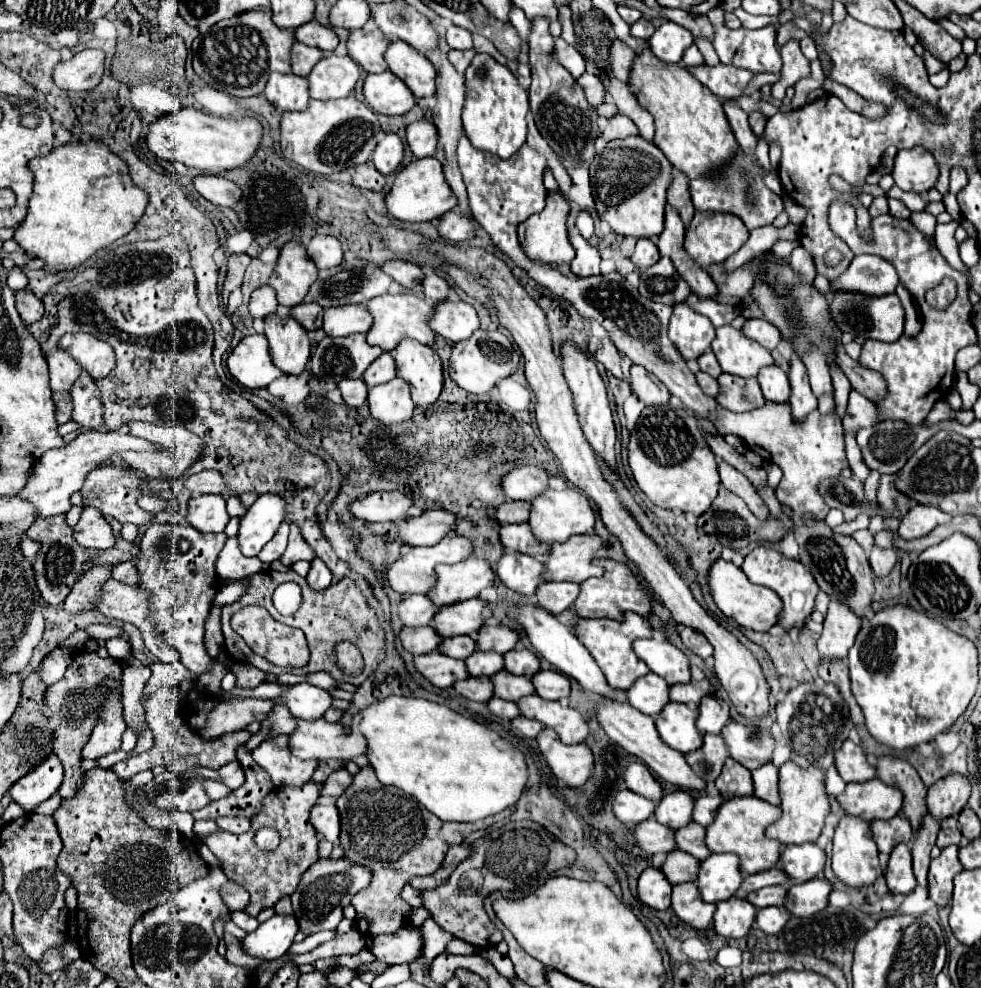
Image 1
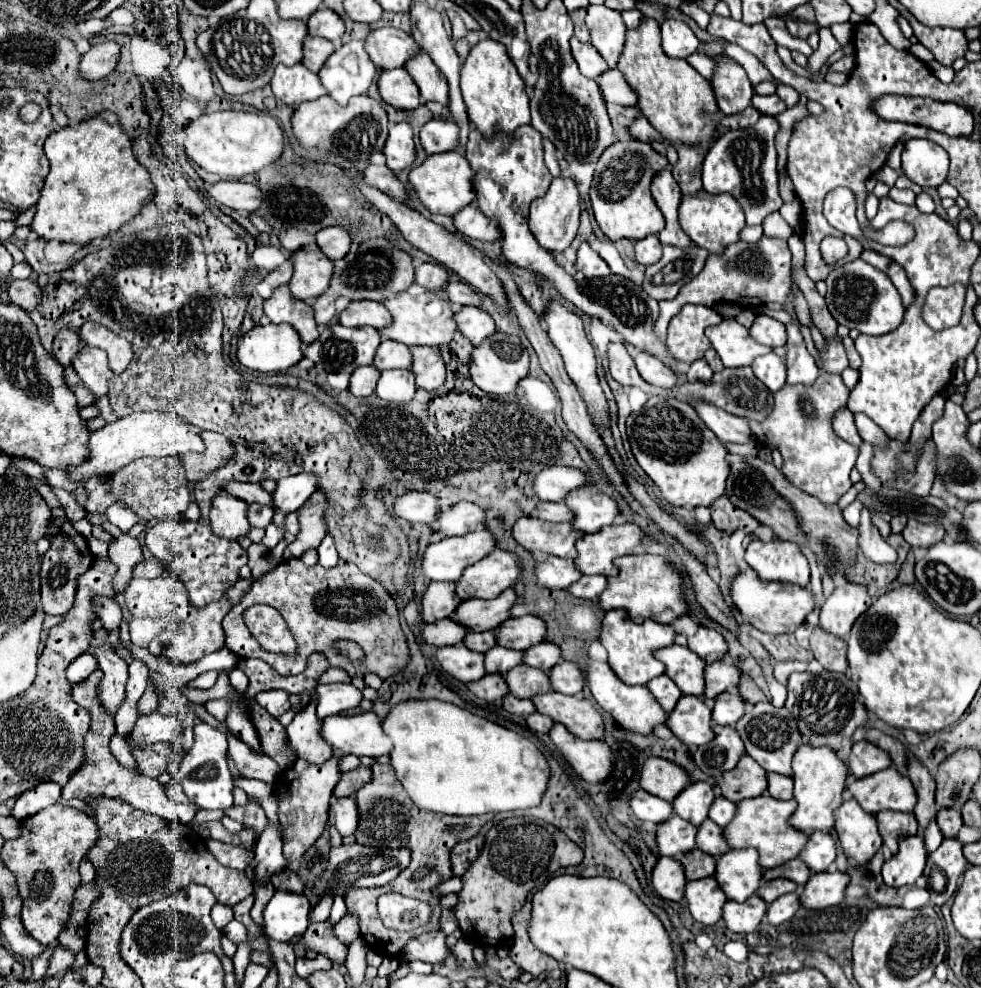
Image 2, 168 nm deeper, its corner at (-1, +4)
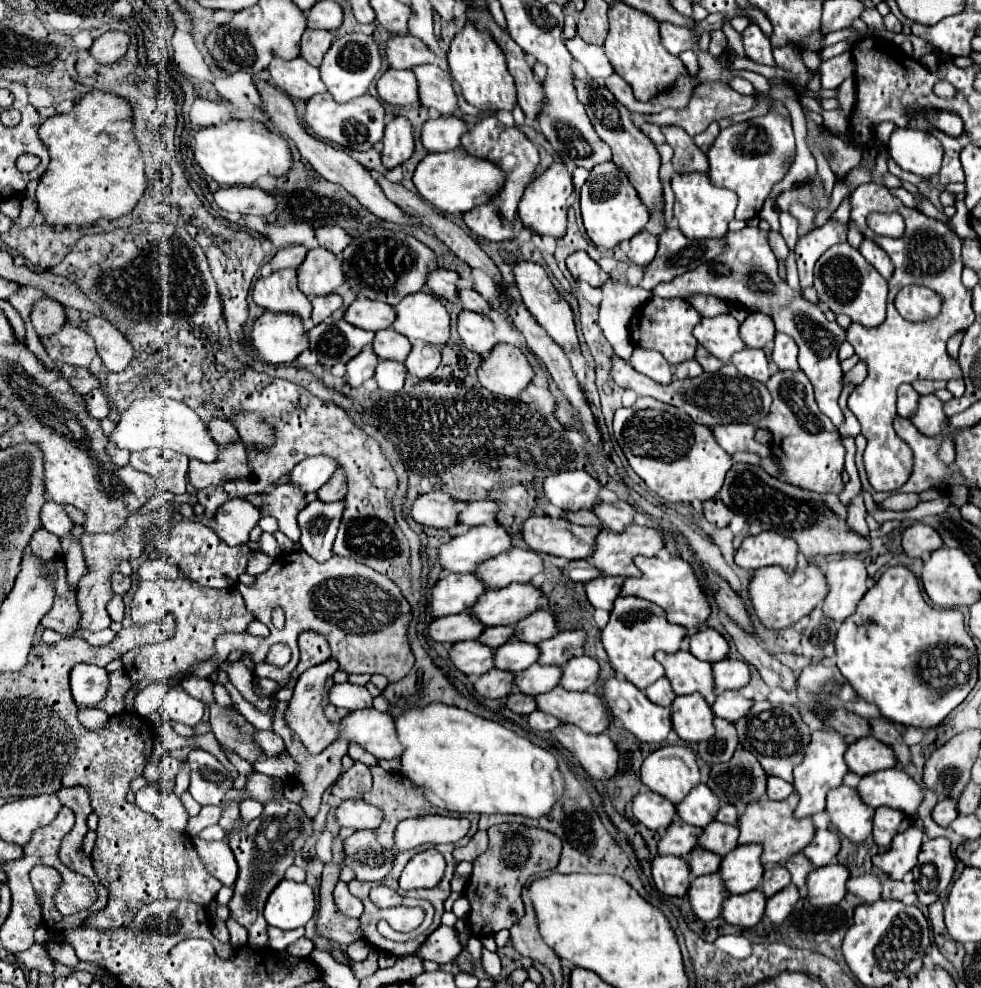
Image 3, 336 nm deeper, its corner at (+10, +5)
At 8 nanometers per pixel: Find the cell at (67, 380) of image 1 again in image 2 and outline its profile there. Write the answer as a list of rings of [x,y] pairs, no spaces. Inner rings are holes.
[[[67,327],[59,329],[55,339],[53,339],[53,355],[55,355],[55,359],[63,367],[67,367],[67,365],[71,365],[71,359],[73,359],[73,355],[77,355],[77,351],[79,351],[79,335],[77,335],[77,331],[67,329]]]

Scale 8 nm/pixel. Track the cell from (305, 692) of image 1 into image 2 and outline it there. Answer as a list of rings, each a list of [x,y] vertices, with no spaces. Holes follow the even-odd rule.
[[[333,683],[333,685],[317,685],[313,691],[319,699],[317,703],[317,715],[321,719],[329,715],[343,713],[347,709],[359,707],[363,693],[355,689],[351,683]]]

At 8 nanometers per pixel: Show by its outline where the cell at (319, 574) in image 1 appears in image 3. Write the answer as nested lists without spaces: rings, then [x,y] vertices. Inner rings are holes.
[[[314,500],[298,514],[298,526],[302,530],[300,544],[314,560],[324,562],[332,556],[332,542],[338,532],[340,516],[342,500],[332,504]]]

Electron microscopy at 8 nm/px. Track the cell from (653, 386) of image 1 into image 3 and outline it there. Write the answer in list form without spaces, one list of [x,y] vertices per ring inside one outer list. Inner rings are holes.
[[[640,346],[634,348],[630,356],[630,364],[640,374],[656,380],[658,384],[668,384],[672,380],[672,368],[666,358],[656,350],[644,350]]]

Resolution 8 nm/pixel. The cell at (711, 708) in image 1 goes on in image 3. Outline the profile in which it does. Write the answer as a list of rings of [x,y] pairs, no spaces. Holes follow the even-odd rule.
[[[726,690],[716,696],[712,712],[718,718],[724,718],[728,722],[736,722],[738,718],[742,718],[750,710],[750,706],[752,706],[752,702],[746,700],[744,696],[740,696],[738,690]]]

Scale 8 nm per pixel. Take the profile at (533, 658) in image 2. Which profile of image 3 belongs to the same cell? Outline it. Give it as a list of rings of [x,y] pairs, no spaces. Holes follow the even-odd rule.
[[[566,630],[548,638],[546,642],[536,644],[540,650],[538,664],[564,666],[572,658],[572,648],[580,648],[586,634],[582,630]]]

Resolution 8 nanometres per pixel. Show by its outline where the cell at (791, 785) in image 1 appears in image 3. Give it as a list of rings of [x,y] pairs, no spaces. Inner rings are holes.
[[[824,730],[812,732],[804,760],[794,768],[794,790],[800,796],[800,802],[794,810],[794,818],[808,818],[818,812],[824,812],[826,794],[836,786],[840,786],[842,776],[848,772],[848,766],[844,762],[844,752],[846,744],[838,732],[824,732]]]

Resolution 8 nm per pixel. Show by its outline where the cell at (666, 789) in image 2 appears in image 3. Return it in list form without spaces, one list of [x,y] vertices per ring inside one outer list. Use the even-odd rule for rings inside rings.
[[[662,746],[644,760],[640,780],[646,788],[676,804],[700,782],[696,756],[686,746]]]

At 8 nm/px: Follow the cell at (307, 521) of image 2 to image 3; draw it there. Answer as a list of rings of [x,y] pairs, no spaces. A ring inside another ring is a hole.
[[[336,470],[336,474],[332,474],[332,478],[318,490],[318,500],[322,502],[336,502],[342,500],[346,494],[346,478],[344,478],[344,470]]]

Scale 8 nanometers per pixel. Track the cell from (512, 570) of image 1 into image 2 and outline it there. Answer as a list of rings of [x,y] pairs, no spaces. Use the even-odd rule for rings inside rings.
[[[549,557],[537,559],[537,585],[549,589],[567,589],[575,581],[583,577],[583,573],[575,567],[573,559]]]

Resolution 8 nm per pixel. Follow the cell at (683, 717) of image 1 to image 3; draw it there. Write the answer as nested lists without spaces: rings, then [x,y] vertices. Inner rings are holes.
[[[700,694],[678,696],[672,702],[672,728],[686,742],[702,742],[714,736],[714,714]]]

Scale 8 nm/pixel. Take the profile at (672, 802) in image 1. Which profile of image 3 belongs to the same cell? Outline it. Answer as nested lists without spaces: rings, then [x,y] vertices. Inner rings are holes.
[[[696,784],[690,794],[676,804],[678,816],[692,826],[706,826],[714,820],[714,814],[720,808],[720,800],[712,794],[706,784]]]

